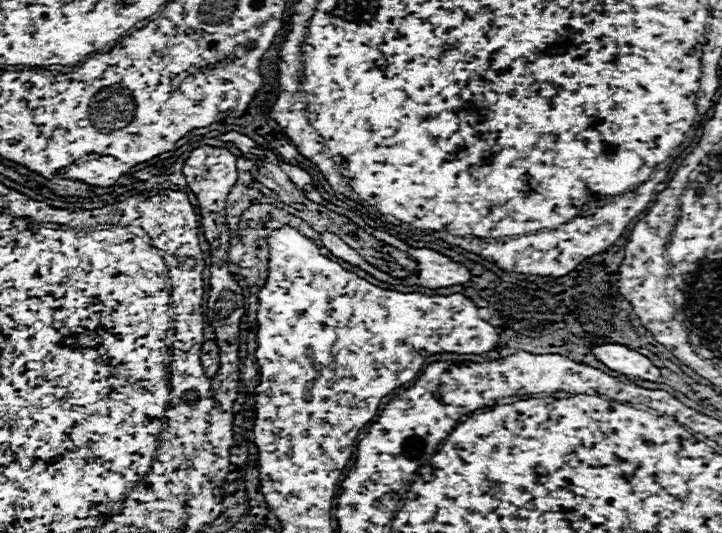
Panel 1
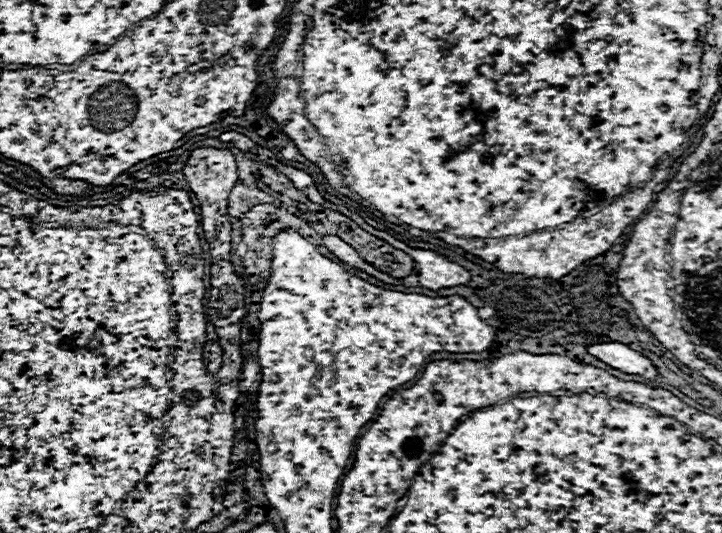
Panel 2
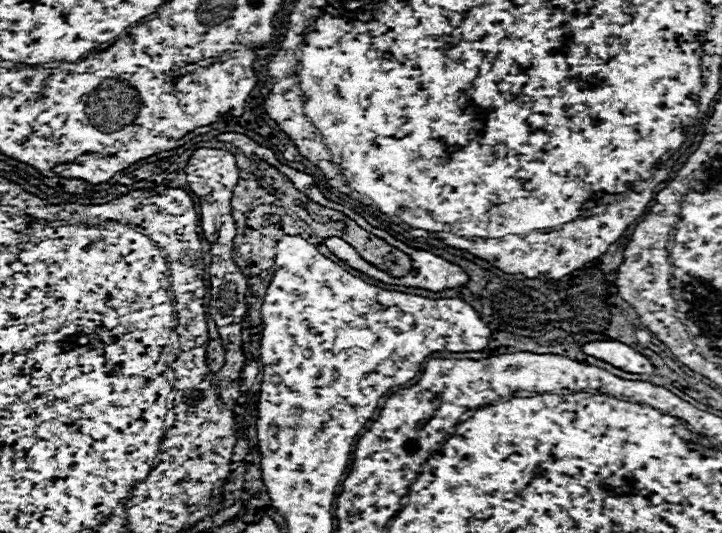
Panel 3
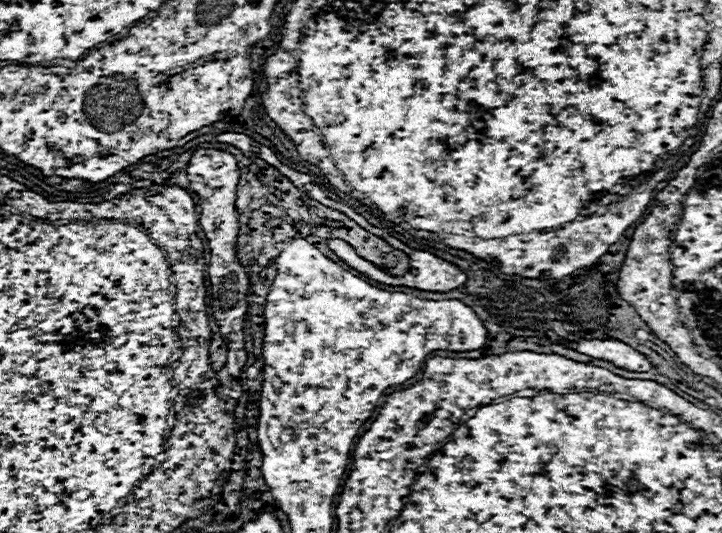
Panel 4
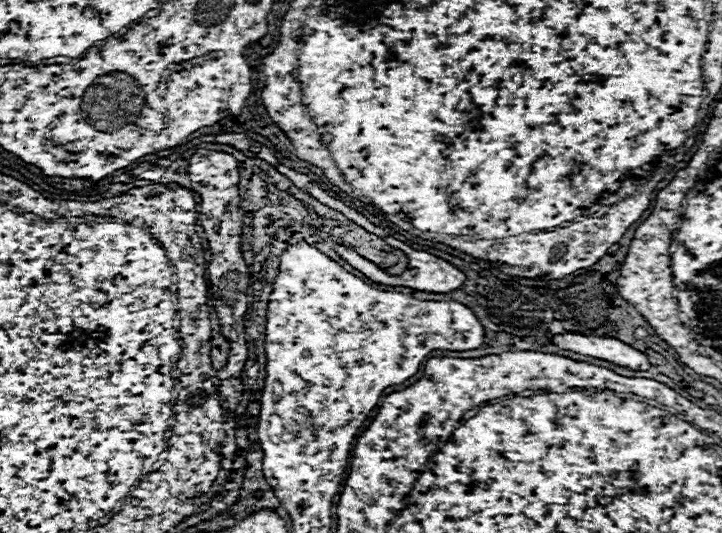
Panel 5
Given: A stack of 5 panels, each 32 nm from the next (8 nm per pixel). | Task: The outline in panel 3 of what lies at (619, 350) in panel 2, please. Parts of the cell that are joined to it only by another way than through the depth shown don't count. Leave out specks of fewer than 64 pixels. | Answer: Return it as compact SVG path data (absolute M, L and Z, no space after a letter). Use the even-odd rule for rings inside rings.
M600 340L600 342L584 342L580 344L582 352L588 356L594 356L598 360L604 360L624 372L634 374L652 374L654 366L646 356L630 348L628 344L622 344L618 340Z

